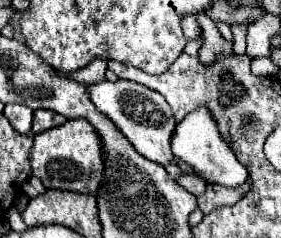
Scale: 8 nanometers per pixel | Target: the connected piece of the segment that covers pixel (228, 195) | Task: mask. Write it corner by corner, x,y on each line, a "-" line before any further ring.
251,178
235,189
208,183
204,194
197,197
198,208
204,214
208,214
216,207
233,205
250,190
251,184

